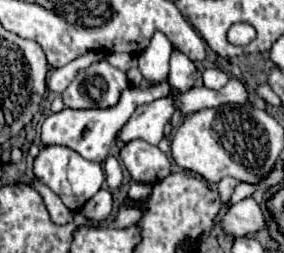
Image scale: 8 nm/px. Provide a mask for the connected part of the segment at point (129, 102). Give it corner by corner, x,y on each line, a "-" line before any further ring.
162,80
158,84
150,84
146,88
136,88
130,86
122,92
120,100
116,106
110,108
86,108
86,110
72,110
72,108
64,108
58,114
50,114
44,124
42,124
42,142
46,146
50,144
60,144
60,146
68,146
72,150
76,150
78,154
82,154
86,160
94,160
94,162
104,162
108,156
108,150
114,142
114,138
118,136
120,128
128,122
128,118
134,114
136,106
146,104
146,102
154,102
158,98
166,98
170,96
170,84
168,80

